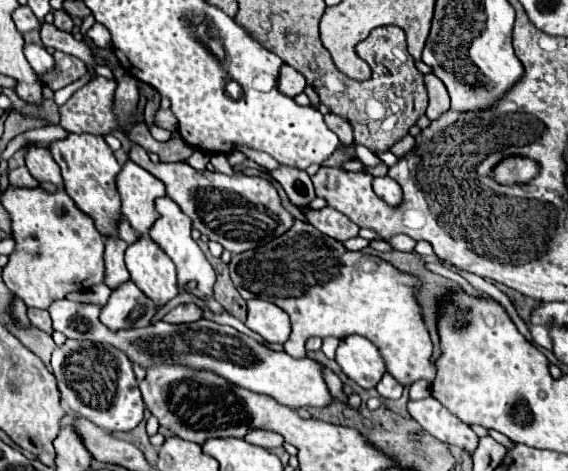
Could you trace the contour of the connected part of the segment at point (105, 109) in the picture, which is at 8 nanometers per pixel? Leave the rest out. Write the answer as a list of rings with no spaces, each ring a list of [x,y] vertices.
[[[94,77],[60,107],[60,125],[74,133],[110,133],[116,129],[112,115],[114,91],[114,79]]]

